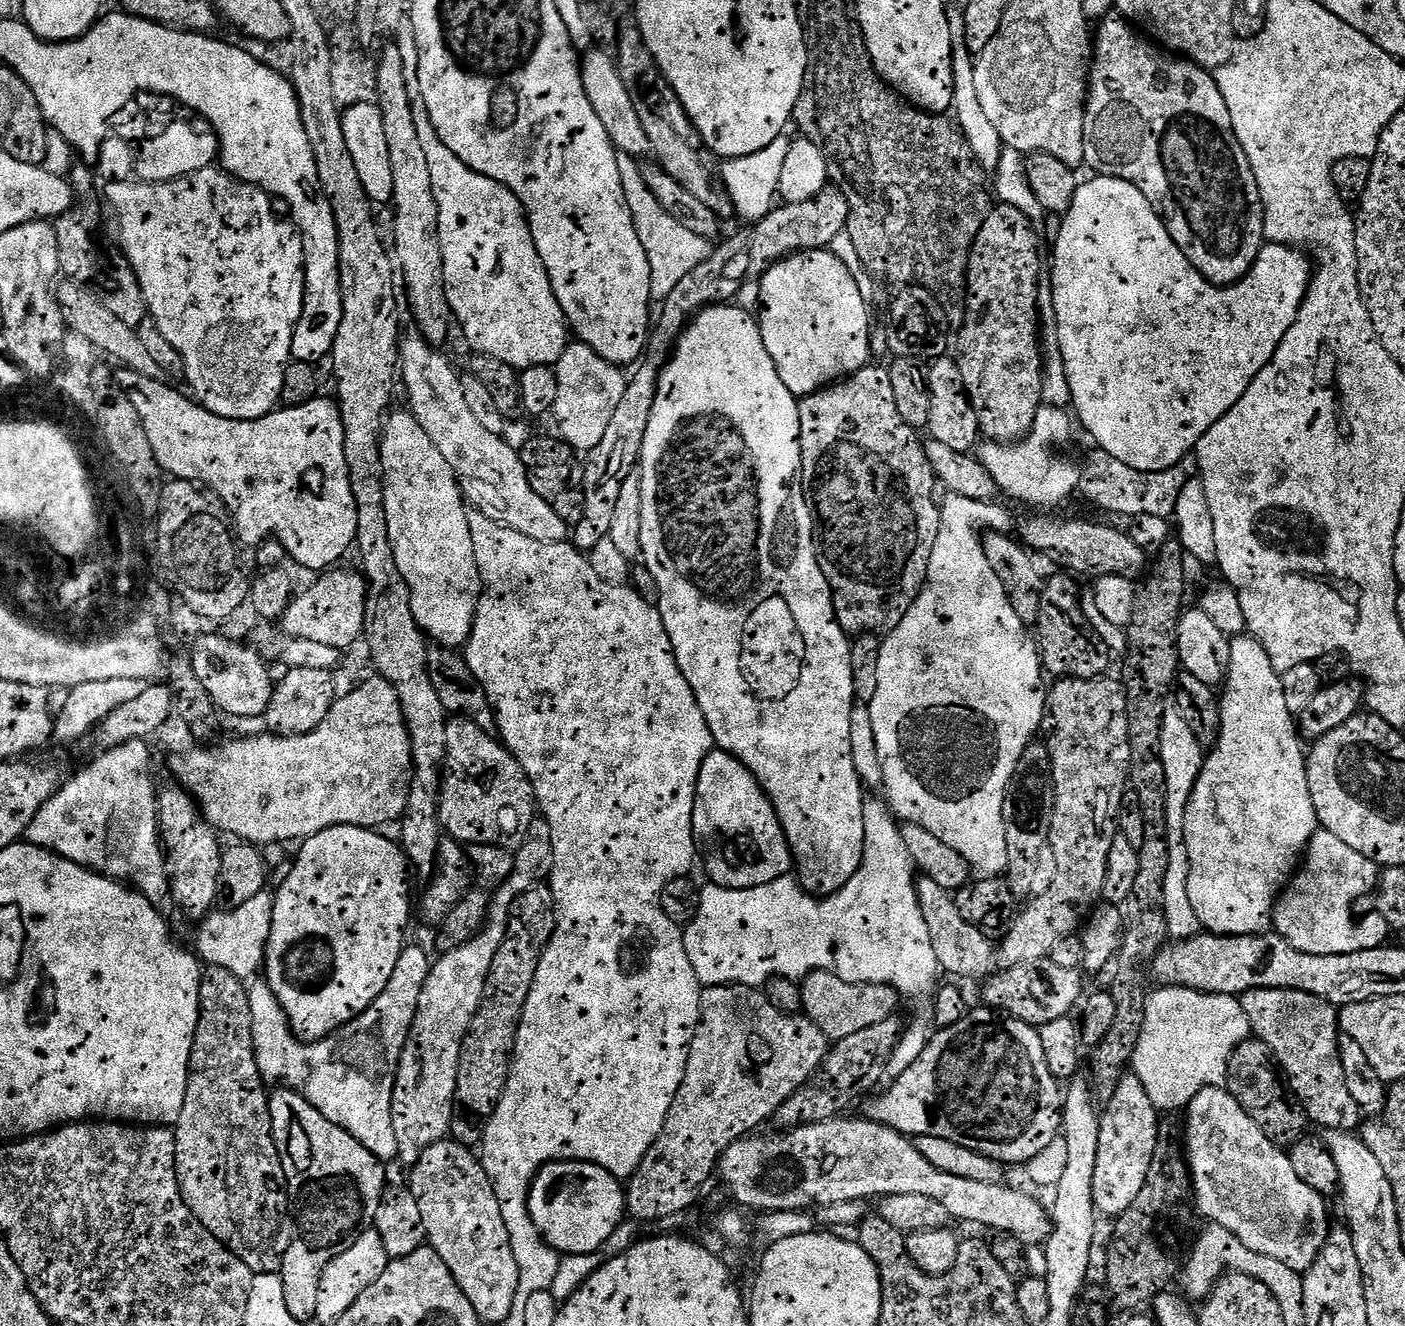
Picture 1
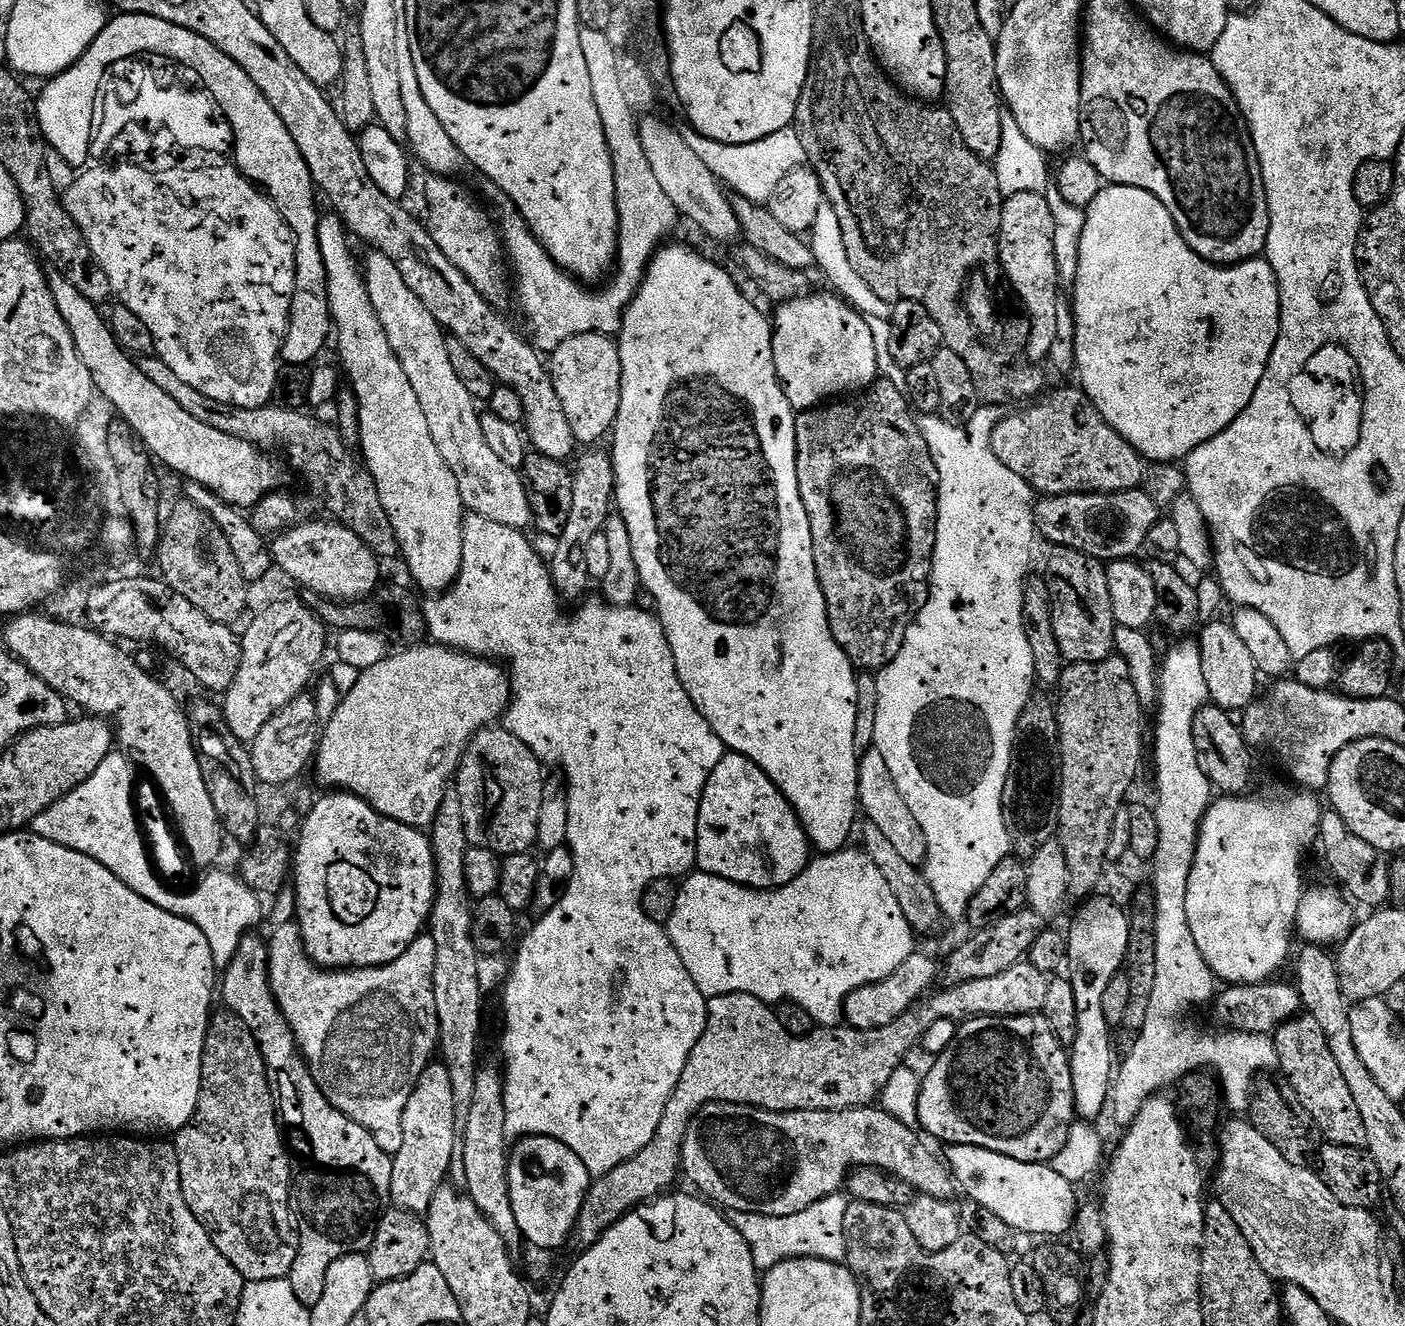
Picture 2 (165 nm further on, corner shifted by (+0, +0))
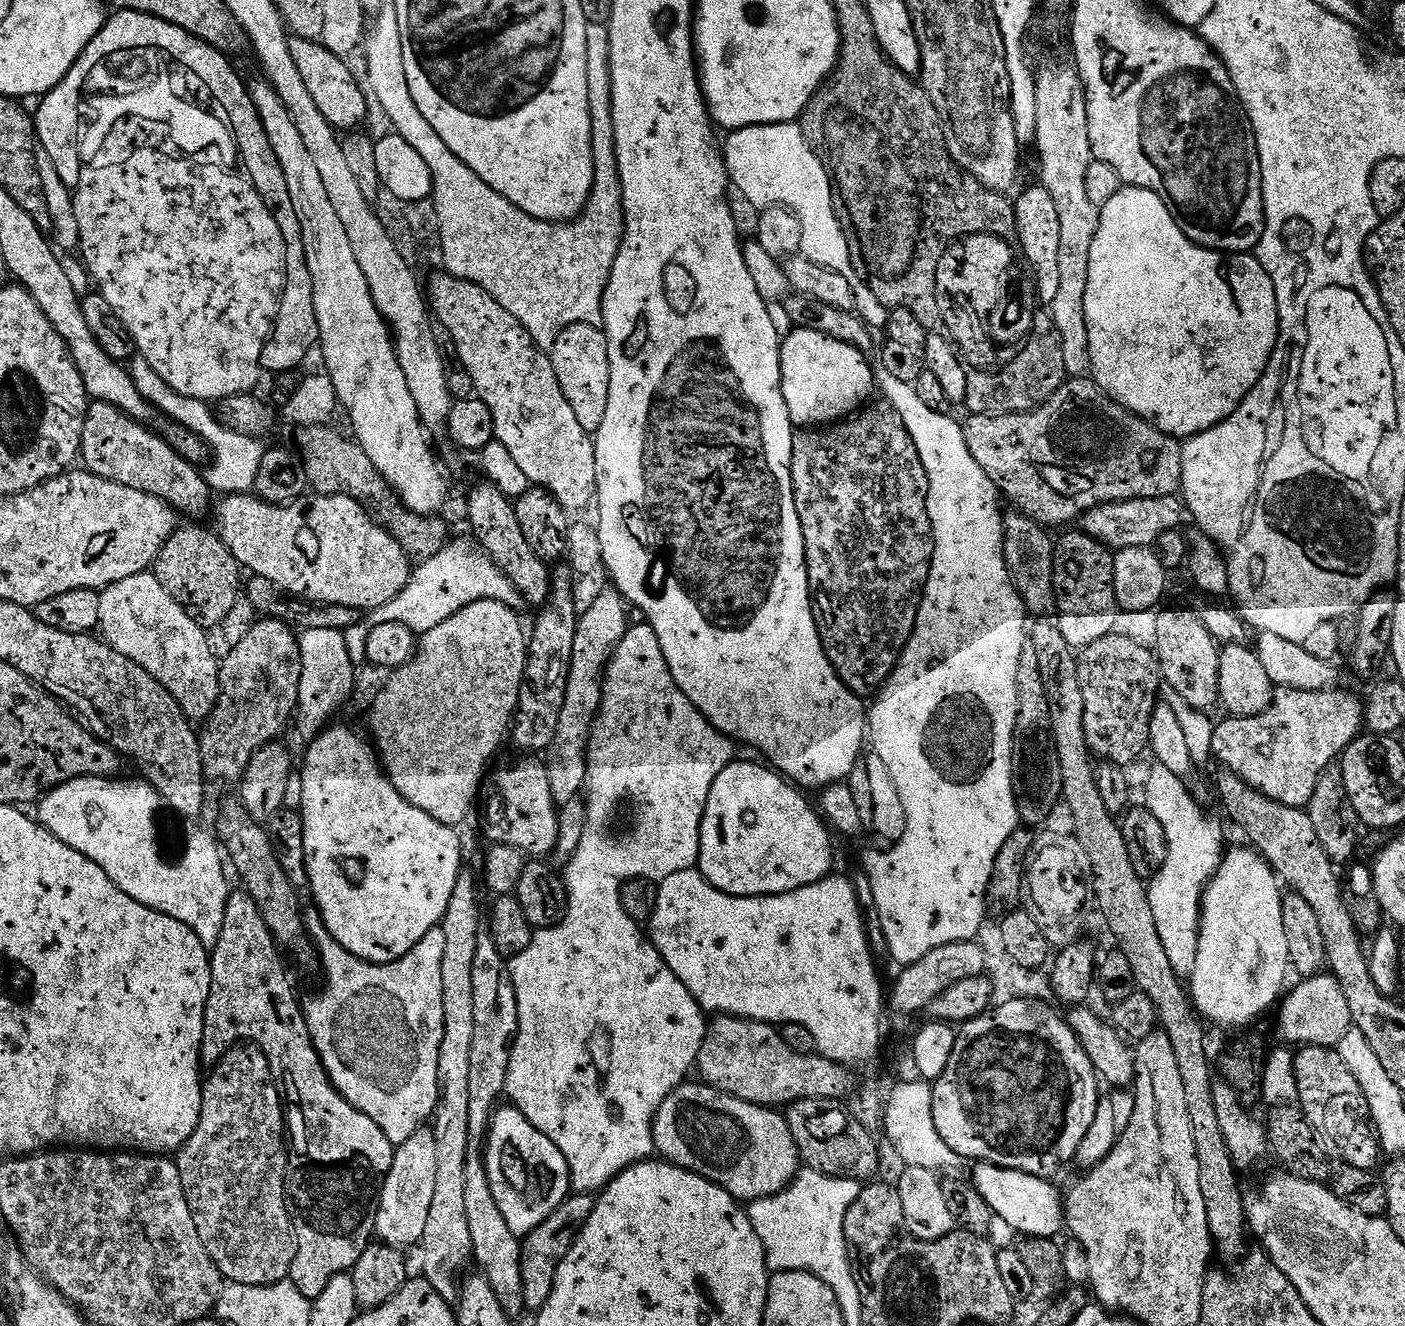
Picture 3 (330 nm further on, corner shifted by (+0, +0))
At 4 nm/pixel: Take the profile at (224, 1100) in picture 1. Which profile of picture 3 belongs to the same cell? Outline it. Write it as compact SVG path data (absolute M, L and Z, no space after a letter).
M237 1046L231 1048L218 1063L207 1073L202 1084L202 1110L198 1118L198 1126L194 1134L175 1153L178 1174L182 1178L182 1190L186 1202L190 1206L190 1214L194 1214L194 1226L198 1226L198 1238L202 1238L202 1246L210 1254L210 1258L218 1266L221 1277L225 1281L246 1286L266 1286L287 1281L292 1274L292 1263L296 1257L296 1234L292 1227L292 1216L288 1213L286 1199L286 1177L288 1174L289 1141L286 1139L286 1108L282 1103L282 1092L272 1074L272 1067L255 1046Z

